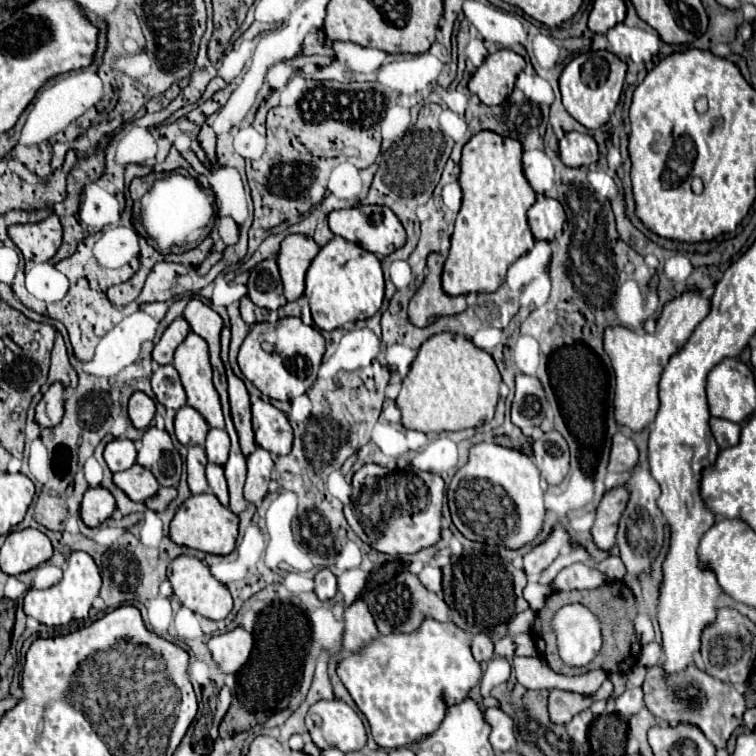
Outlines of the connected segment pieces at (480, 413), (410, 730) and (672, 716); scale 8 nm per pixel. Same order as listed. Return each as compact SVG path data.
M458 333L432 335L420 347L402 381L402 389L396 399L402 411L402 423L408 429L424 433L460 431L488 423L496 411L500 381L500 371L492 355L478 349L470 339Z
M426 617L420 623L420 627L412 633L394 631L388 635L378 635L376 639L366 643L360 651L344 655L336 667L336 673L344 687L348 689L348 693L352 695L352 699L356 701L358 709L368 719L374 741L386 749L412 745L416 739L436 731L446 711L442 693L450 697L450 705L460 703L460 699L464 699L468 691L482 679L480 663L470 653L470 635L456 627L452 621L442 623L432 617Z
M662 665L648 667L644 689L644 703L648 711L662 723L670 727L678 725L694 725L698 727L714 747L726 747L732 731L742 725L742 713L746 711L746 703L742 693L734 689L732 683L720 681L696 665L688 665L684 671L666 673Z

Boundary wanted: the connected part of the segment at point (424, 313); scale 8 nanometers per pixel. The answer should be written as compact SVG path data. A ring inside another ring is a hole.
M430 253L428 275L422 287L410 299L410 307L408 307L408 317L416 327L426 327L428 323L434 323L438 317L456 315L468 307L464 295L450 297L444 293L440 283L442 267L444 267L444 257L440 253Z

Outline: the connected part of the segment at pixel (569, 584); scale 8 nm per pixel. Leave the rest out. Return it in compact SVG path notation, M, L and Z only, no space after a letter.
M574 563L556 575L554 591L558 591L558 589L562 589L562 591L570 591L570 589L592 591L592 589L598 589L600 585L604 585L606 579L608 577L604 573L600 573L598 569L588 567L584 563Z

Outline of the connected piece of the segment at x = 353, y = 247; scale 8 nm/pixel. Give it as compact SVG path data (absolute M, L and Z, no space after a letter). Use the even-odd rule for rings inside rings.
M334 237L328 245L320 249L306 273L306 293L314 323L318 329L332 331L344 323L354 323L358 319L372 317L384 299L384 275L380 259L364 251L360 245L346 241L344 237Z

